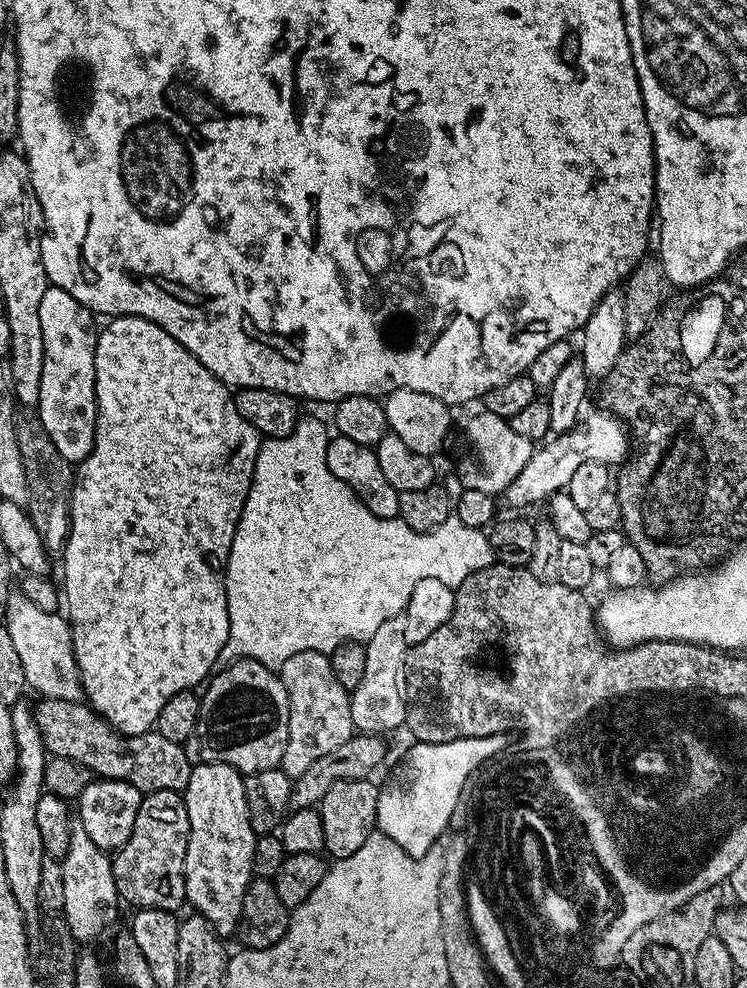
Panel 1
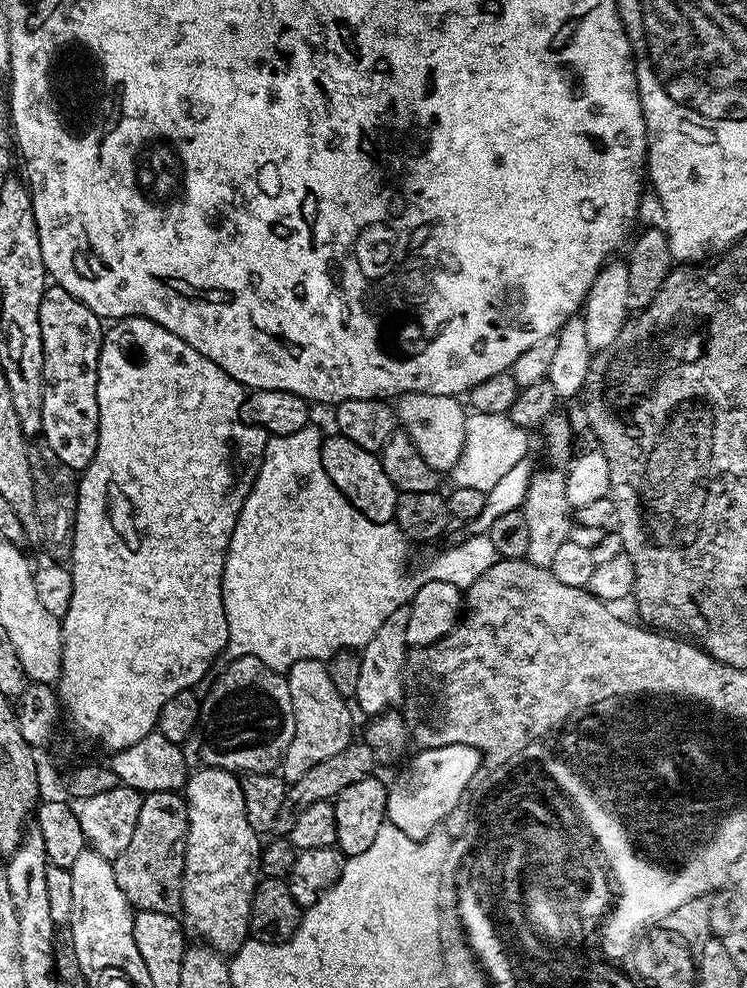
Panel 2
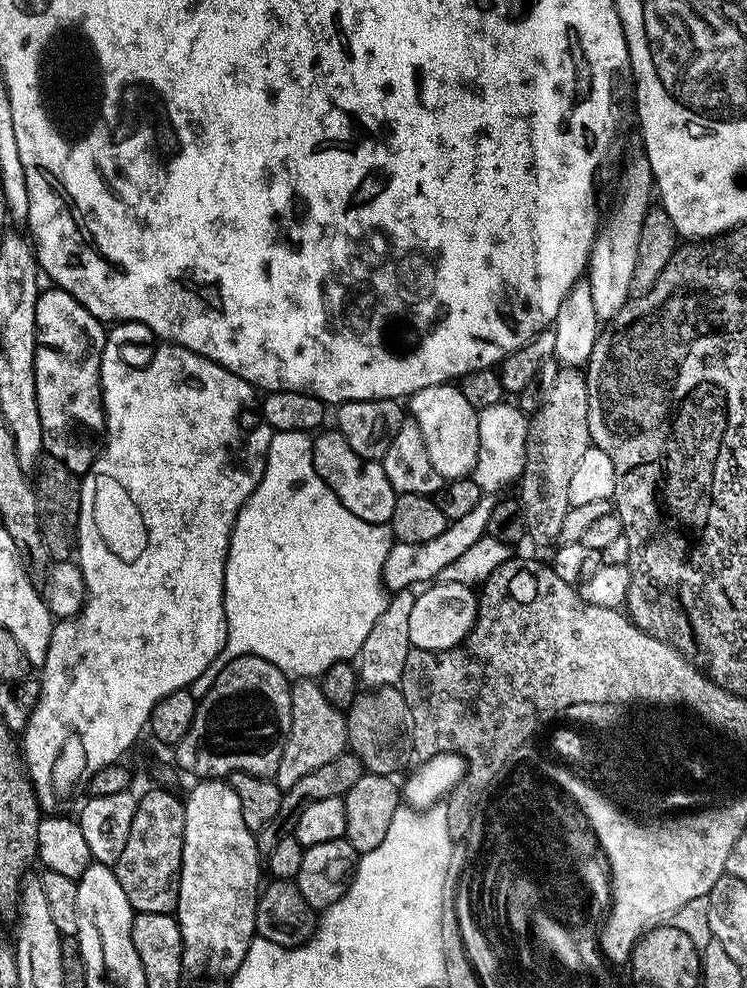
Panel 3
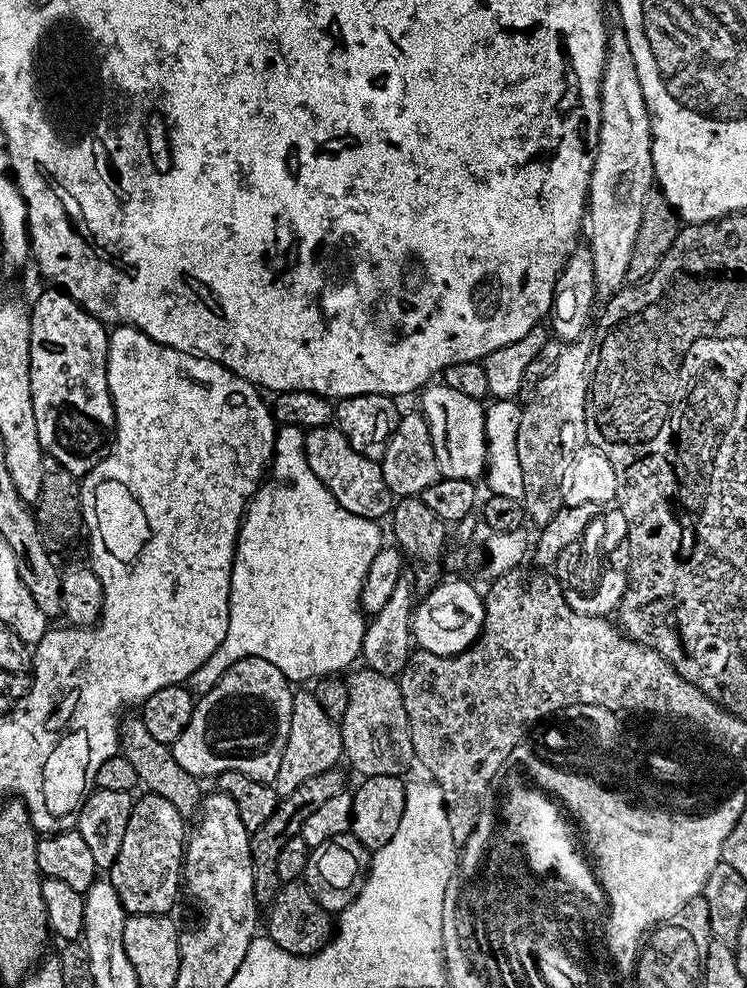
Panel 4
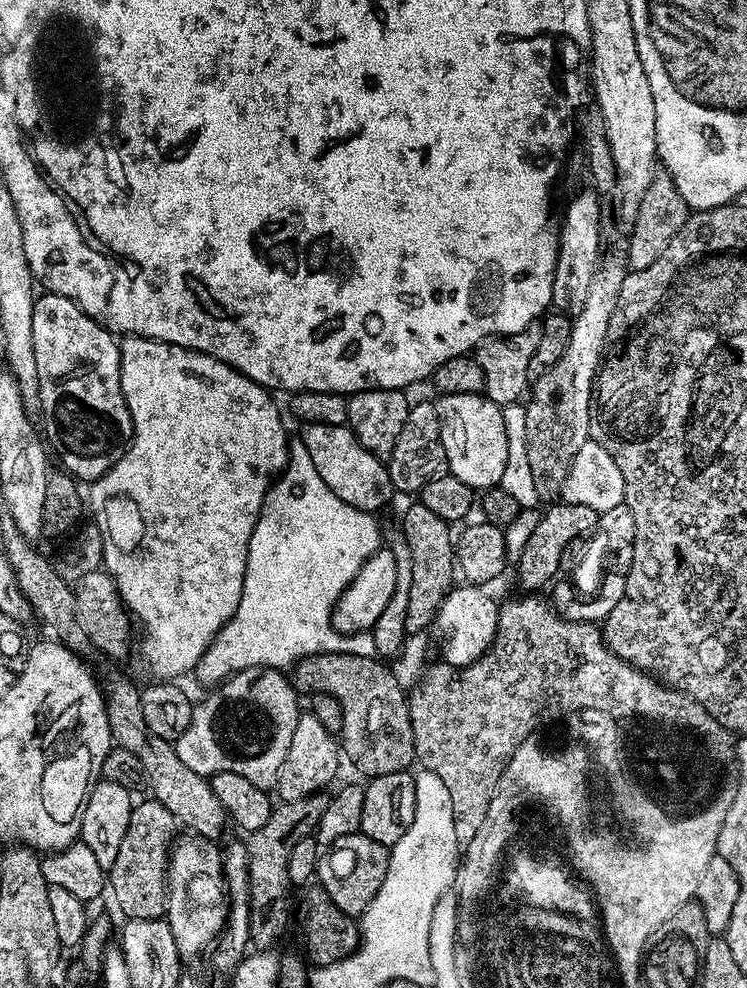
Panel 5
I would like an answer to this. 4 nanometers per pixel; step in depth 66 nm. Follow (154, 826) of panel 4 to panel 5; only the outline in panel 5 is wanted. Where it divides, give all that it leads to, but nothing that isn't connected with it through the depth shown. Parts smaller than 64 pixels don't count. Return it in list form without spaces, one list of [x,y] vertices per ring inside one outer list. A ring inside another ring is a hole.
[[[147,798],[133,803],[130,814],[130,826],[122,837],[122,847],[114,866],[107,869],[106,884],[110,896],[116,899],[121,917],[137,920],[138,918],[161,919],[168,910],[168,857],[173,847],[172,835],[178,829],[178,821],[172,817],[170,810],[154,798]]]

